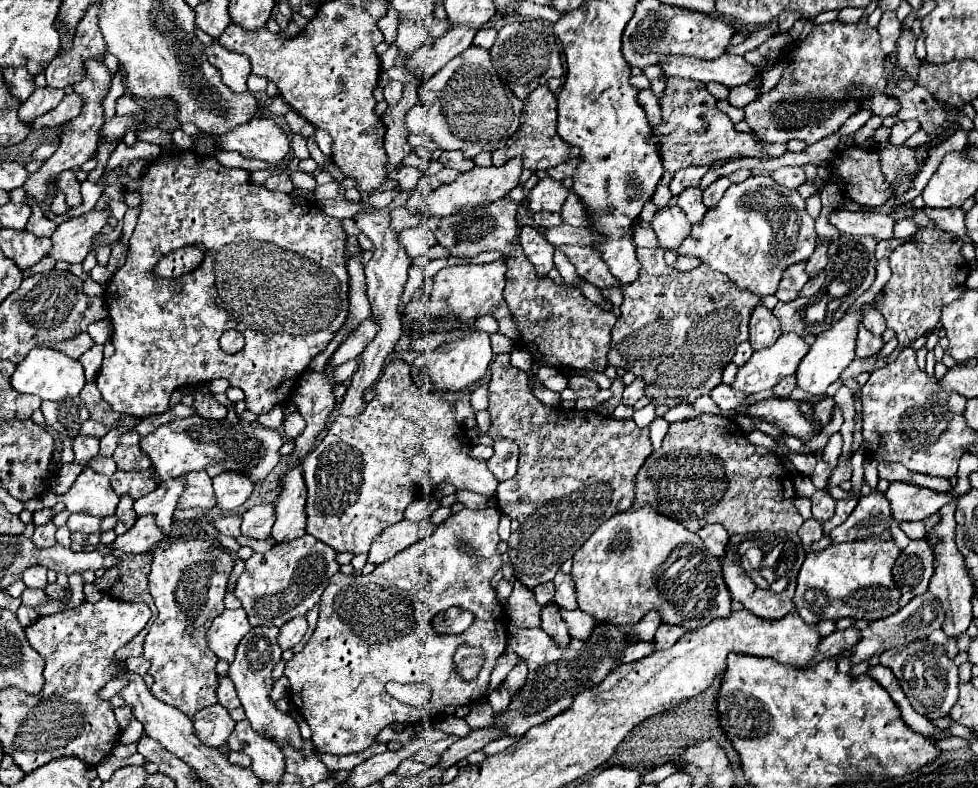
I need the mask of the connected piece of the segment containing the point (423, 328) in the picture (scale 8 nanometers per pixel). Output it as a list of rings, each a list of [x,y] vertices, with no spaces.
[[[492,261],[484,265],[452,265],[438,271],[434,275],[432,293],[424,297],[420,303],[410,301],[406,307],[406,315],[412,317],[412,337],[418,339],[430,331],[452,331],[466,325],[468,321],[478,319],[480,315],[494,315],[500,323],[500,333],[506,335],[512,341],[512,345],[516,345],[520,335],[512,319],[512,313],[506,301],[502,299],[506,271],[508,267],[504,261]]]

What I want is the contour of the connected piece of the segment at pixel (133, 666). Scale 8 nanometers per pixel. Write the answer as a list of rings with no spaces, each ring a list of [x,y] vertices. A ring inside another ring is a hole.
[[[130,657],[130,659],[126,659],[126,669],[130,673],[136,673],[136,675],[144,677],[148,673],[148,659],[144,659],[144,657]]]

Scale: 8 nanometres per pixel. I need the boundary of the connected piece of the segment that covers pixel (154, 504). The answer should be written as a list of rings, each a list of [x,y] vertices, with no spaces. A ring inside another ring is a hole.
[[[180,477],[168,479],[150,495],[142,497],[140,501],[134,501],[132,509],[138,517],[154,515],[158,529],[166,537],[172,537],[172,513],[176,509],[176,501],[182,491],[184,491],[184,481]]]

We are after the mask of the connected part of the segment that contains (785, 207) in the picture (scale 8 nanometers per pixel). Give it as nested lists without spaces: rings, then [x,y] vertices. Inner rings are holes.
[[[752,175],[744,183],[732,185],[718,203],[718,209],[708,211],[704,223],[694,225],[690,237],[674,253],[694,255],[714,271],[724,273],[736,287],[766,297],[776,293],[784,269],[808,261],[816,249],[814,239],[814,219],[806,215],[799,193],[774,183],[772,177]]]

